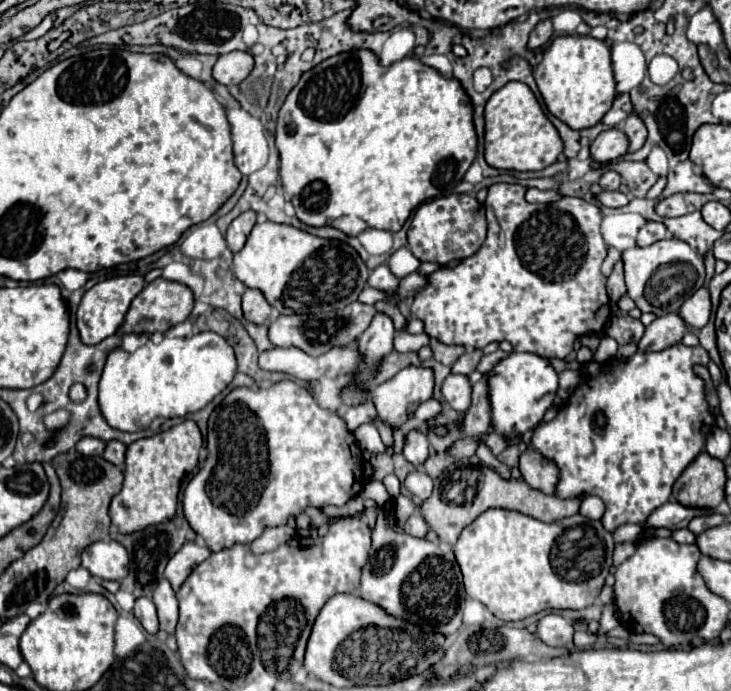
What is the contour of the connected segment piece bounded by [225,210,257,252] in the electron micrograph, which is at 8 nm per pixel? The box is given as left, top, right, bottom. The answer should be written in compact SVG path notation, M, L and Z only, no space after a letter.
M247 210L229 224L225 238L227 238L227 246L231 252L239 252L245 246L247 236L255 226L255 220L257 220L257 214L253 210Z

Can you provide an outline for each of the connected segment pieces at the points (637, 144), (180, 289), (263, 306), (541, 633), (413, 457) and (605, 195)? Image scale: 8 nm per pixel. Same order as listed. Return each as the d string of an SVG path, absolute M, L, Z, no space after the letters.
M631 114L631 116L625 120L625 124L623 124L621 130L623 130L625 136L629 138L629 152L637 152L637 150L643 146L645 138L647 138L647 128L645 128L645 124L641 122L641 118L635 116L635 114Z
M157 278L149 282L131 302L129 312L125 314L125 322L121 324L123 334L155 334L155 332L167 332L171 326L185 322L193 310L193 292L179 284L179 282L167 282L163 278Z
M247 288L243 294L243 314L249 322L253 322L255 326L261 326L267 322L271 312L269 302L265 300L265 296L259 290Z
M547 614L537 628L537 636L549 646L567 646L573 642L573 632L573 626L559 614Z
M409 430L407 436L405 436L403 456L411 464L421 466L429 458L429 440L427 440L427 434L421 432L421 430Z
M599 192L595 196L603 206L609 206L609 208L621 208L629 204L629 198L623 192Z

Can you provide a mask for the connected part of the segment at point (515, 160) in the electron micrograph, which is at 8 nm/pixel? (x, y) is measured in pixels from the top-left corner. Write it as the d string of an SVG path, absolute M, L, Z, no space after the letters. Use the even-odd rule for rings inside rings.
M509 82L485 104L485 160L497 170L543 170L563 150L555 126L543 114L535 94L523 82Z

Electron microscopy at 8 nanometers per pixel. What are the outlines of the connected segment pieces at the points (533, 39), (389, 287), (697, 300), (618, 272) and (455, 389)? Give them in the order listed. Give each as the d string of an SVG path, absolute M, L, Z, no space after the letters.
M549 20L539 22L539 24L535 26L535 30L531 32L531 36L529 36L527 48L529 48L529 50L537 50L537 48L541 48L545 42L549 42L551 36L553 36L553 26L551 26L551 22L549 22Z
M381 264L381 266L377 266L377 268L369 274L367 284L369 284L371 288L377 288L377 290L383 290L383 292L389 292L389 294L391 294L391 292L397 290L399 280L389 272L387 264Z
M699 288L679 310L679 316L683 322L695 330L701 330L711 316L711 300L709 300L709 290Z
M617 262L609 280L607 280L607 292L609 292L609 300L611 304L617 304L621 300L621 296L627 294L625 290L625 282L623 282L623 264Z
M449 374L441 386L441 394L447 406L453 410L467 410L471 402L471 384L467 376Z

